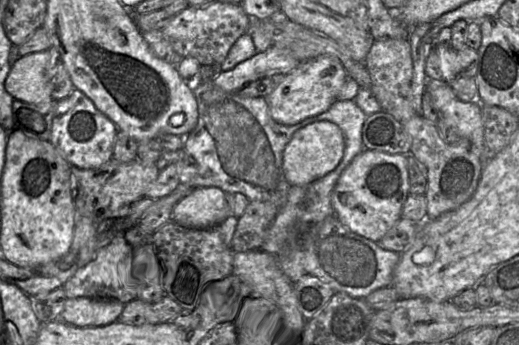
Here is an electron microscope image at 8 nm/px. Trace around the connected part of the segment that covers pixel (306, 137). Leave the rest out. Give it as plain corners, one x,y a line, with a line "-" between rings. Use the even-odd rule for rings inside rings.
328,120
310,123
298,129
283,152
283,167
291,186
307,186
333,171
341,162
345,139
340,127

